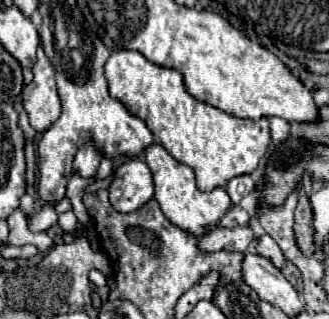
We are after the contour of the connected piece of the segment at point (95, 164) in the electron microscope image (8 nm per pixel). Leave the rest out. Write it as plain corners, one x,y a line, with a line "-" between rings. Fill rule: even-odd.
89,140
79,148
79,152
75,156
73,174
79,174
81,178
91,178
91,176
95,176
95,172
99,168
99,162
101,162
99,148
93,140

